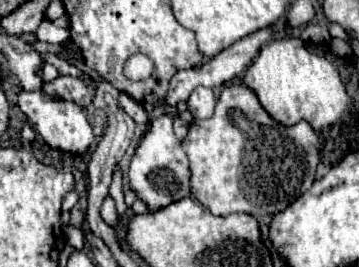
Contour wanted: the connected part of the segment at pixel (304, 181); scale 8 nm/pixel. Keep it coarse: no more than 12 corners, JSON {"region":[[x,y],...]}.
{"region":[[224,88],[182,148],[214,216],[274,216],[312,188],[320,140]]}

